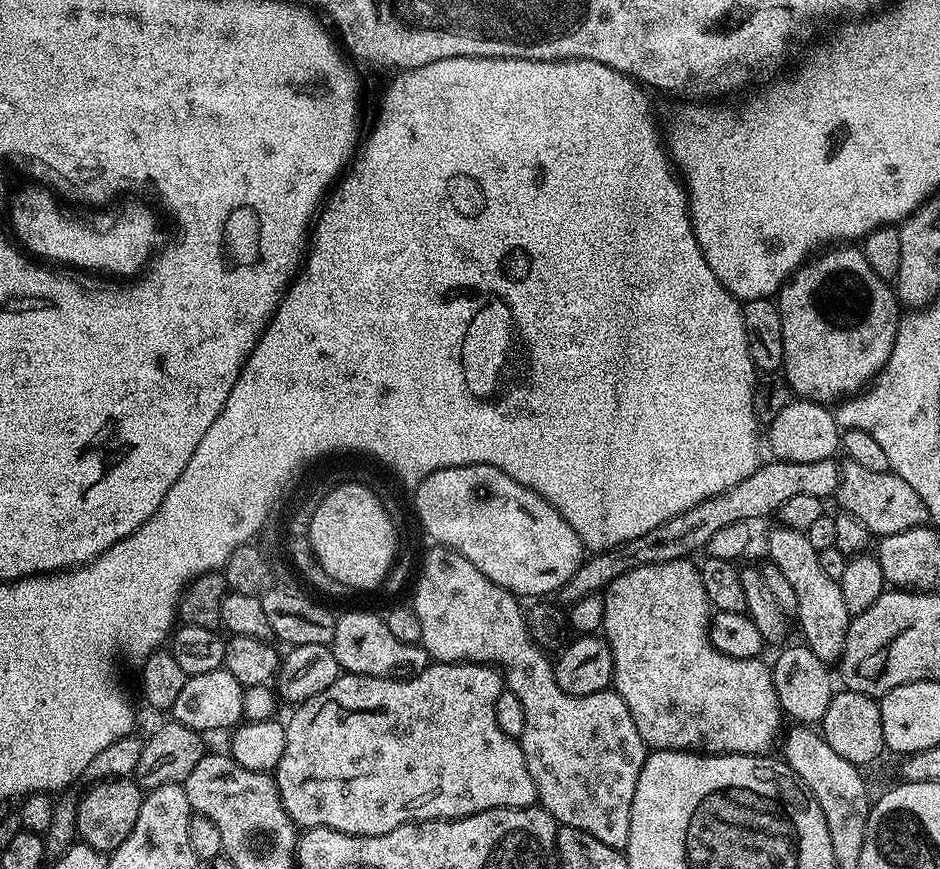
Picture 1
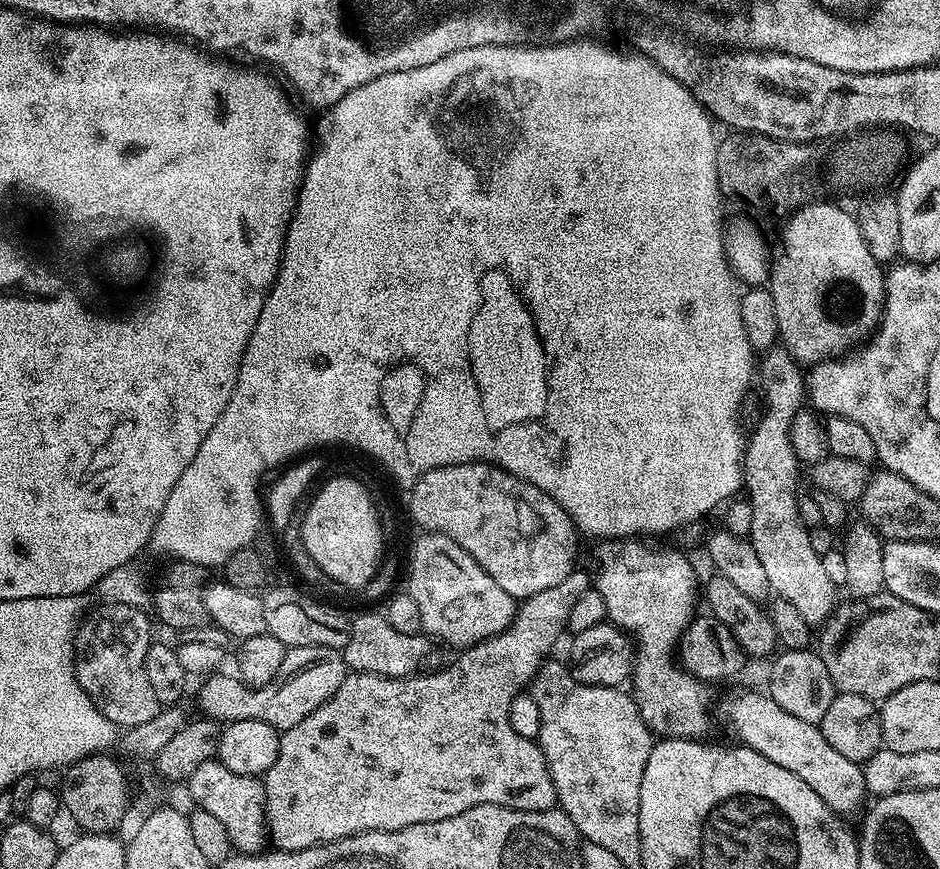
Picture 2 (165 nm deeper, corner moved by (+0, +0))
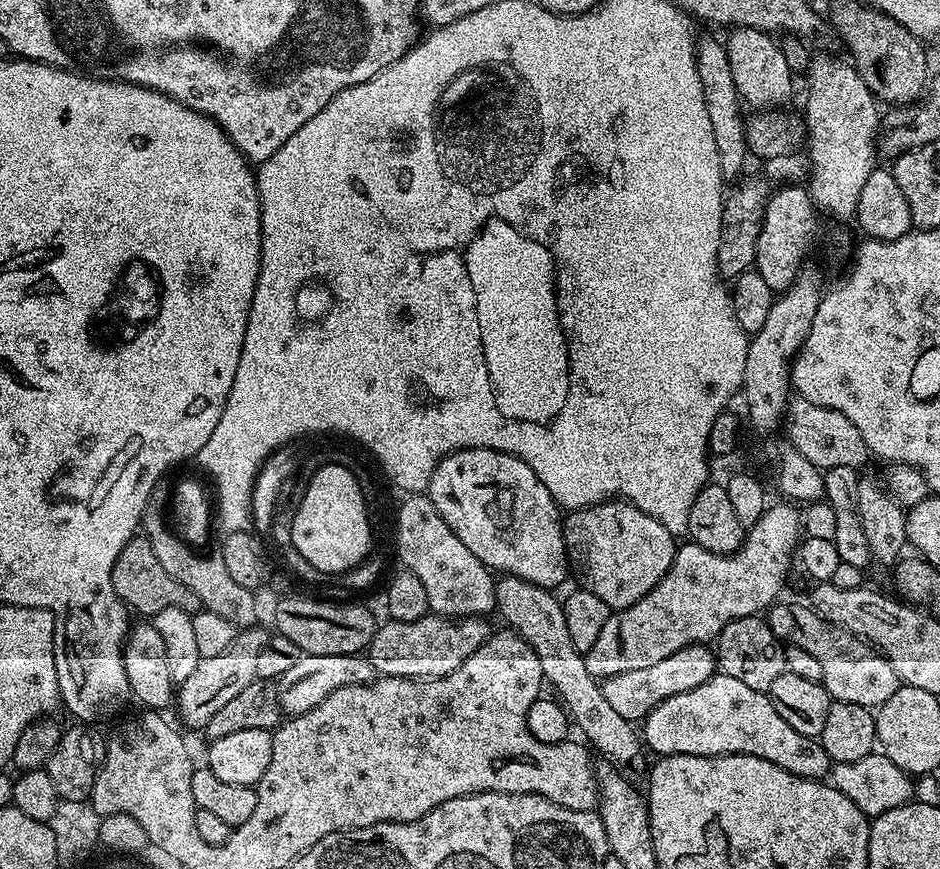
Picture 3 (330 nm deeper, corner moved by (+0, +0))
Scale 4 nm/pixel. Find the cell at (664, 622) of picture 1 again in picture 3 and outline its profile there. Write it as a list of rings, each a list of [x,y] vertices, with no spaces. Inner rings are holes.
[[[606,498],[601,504],[569,511],[563,521],[568,562],[580,579],[579,587],[598,594],[610,610],[629,608],[641,600],[672,568],[677,537],[623,498]]]

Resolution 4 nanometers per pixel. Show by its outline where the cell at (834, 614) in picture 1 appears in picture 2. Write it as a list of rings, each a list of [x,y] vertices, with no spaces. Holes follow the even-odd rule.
[[[784,346],[769,348],[758,360],[758,395],[761,402],[760,421],[755,430],[747,437],[742,448],[742,484],[746,489],[746,498],[752,503],[754,522],[750,526],[751,540],[754,550],[758,550],[758,559],[766,569],[769,589],[779,599],[790,602],[802,618],[813,626],[823,625],[838,607],[838,589],[822,566],[822,556],[814,552],[810,542],[810,530],[802,522],[802,514],[798,514],[798,502],[801,493],[796,492],[796,483],[800,480],[802,464],[796,459],[794,446],[791,445],[791,424],[797,415],[802,412],[806,404],[806,376],[802,365],[788,352]]]

